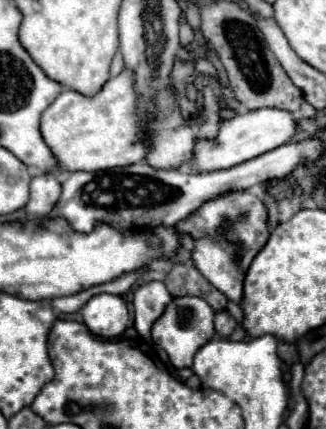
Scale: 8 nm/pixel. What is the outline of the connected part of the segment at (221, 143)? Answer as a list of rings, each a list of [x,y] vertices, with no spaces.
[[[257,109],[257,111],[245,111],[235,115],[233,119],[227,119],[221,123],[217,139],[201,139],[195,143],[195,167],[199,171],[217,171],[217,169],[229,169],[233,165],[239,165],[243,161],[249,161],[253,157],[259,157],[271,149],[277,149],[279,145],[287,143],[291,137],[295,137],[299,131],[297,117],[285,109]]]

